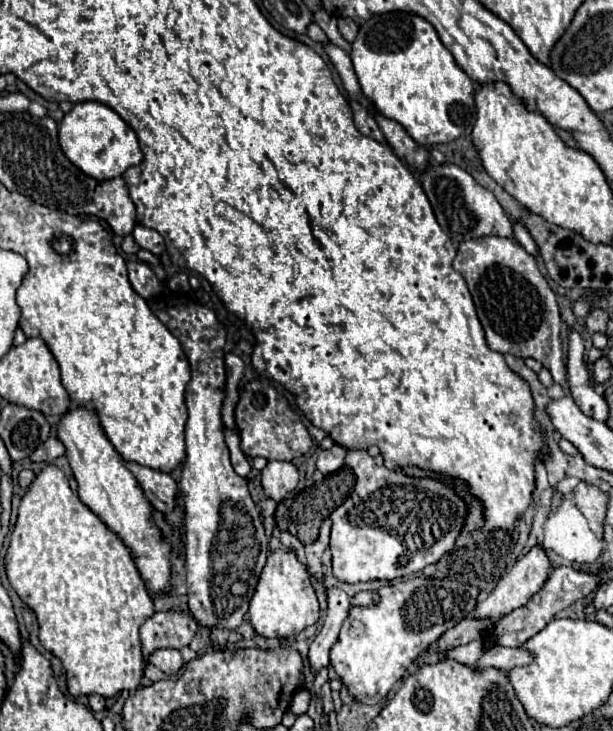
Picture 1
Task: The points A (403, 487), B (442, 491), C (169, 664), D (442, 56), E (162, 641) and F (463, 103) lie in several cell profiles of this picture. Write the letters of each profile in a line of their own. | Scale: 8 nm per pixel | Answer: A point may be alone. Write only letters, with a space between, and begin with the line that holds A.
A B
C
D F
E

